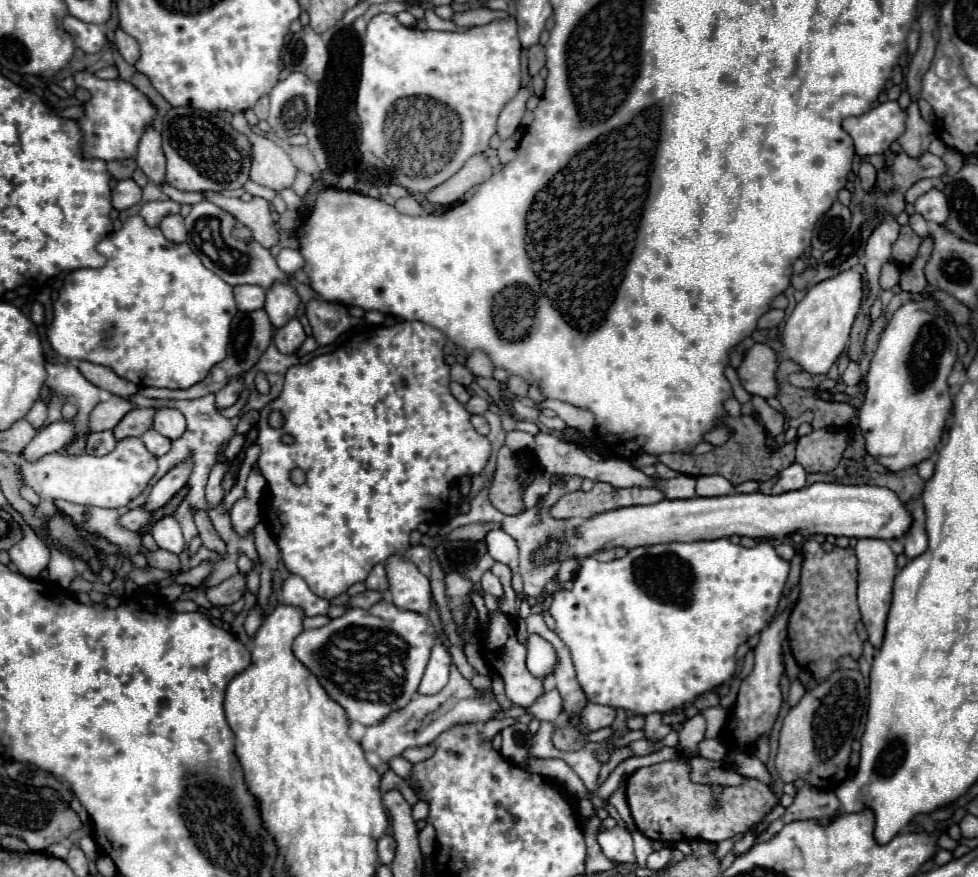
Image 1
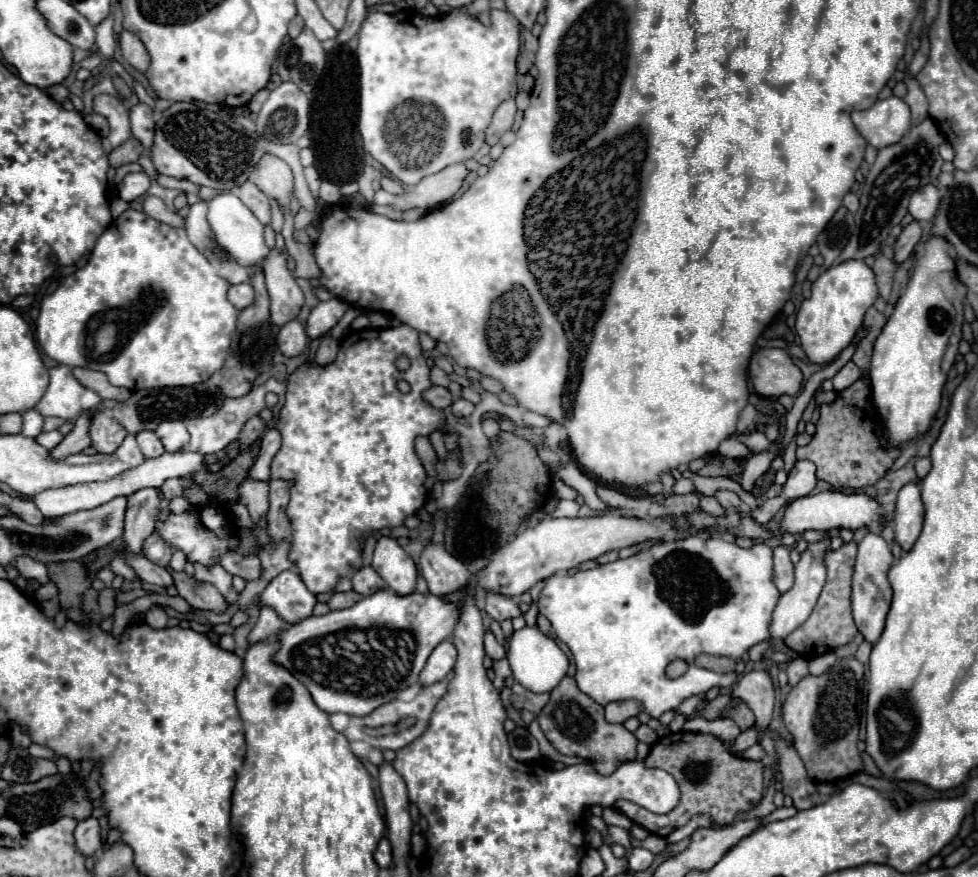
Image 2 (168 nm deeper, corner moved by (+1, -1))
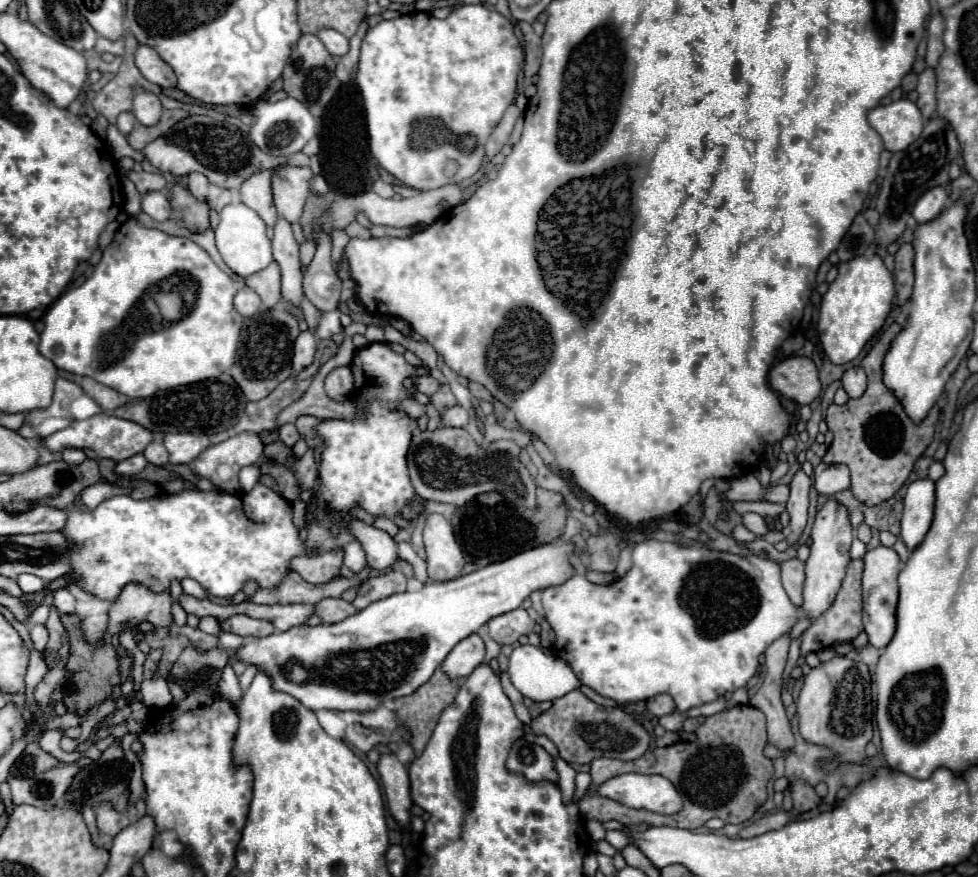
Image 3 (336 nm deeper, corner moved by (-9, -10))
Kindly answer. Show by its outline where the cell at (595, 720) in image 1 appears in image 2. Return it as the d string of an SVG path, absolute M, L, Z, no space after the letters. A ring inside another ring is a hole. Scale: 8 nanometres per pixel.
M637 700L611 702L611 704L605 706L605 718L607 718L609 722L613 722L613 724L615 724L615 722L621 724L621 722L625 722L627 718L637 716L641 710L643 710L643 706L641 706L641 702L637 702Z

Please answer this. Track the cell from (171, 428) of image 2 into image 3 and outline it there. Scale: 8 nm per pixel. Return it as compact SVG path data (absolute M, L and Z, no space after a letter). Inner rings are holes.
M171 433L163 439L165 449L169 451L169 461L173 465L191 463L203 449L207 449L211 442L208 435L193 435L193 433Z

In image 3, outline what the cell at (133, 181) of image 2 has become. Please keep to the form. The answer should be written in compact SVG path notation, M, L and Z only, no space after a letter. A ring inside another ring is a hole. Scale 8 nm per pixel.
M129 171L127 177L135 183L135 187L137 187L137 191L141 195L145 195L149 191L163 191L165 185L167 185L167 181L161 175L155 175L155 173L145 173L145 171L135 173L135 171Z

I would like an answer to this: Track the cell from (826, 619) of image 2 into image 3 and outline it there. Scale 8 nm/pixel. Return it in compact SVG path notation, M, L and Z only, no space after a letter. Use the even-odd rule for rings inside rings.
M853 559L847 567L847 575L845 575L843 585L837 593L837 599L833 601L833 605L821 617L823 631L817 631L817 637L819 637L819 633L823 633L823 641L821 641L823 649L827 649L835 643L851 643L863 631L863 621L861 621L861 573L863 573L863 559Z

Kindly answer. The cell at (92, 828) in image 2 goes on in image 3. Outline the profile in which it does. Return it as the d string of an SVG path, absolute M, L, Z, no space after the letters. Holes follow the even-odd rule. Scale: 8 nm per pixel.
M105 803L103 807L97 809L97 829L101 835L109 835L115 837L121 829L125 829L131 821L127 819L127 815L117 813L109 803Z

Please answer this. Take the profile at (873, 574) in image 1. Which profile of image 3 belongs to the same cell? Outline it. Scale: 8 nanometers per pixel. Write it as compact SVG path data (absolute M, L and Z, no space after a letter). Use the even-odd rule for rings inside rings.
M875 547L865 553L865 571L863 571L863 625L865 633L869 635L869 643L877 649L883 649L889 645L889 641L895 635L895 625L897 625L897 575L901 569L899 555L891 547Z

